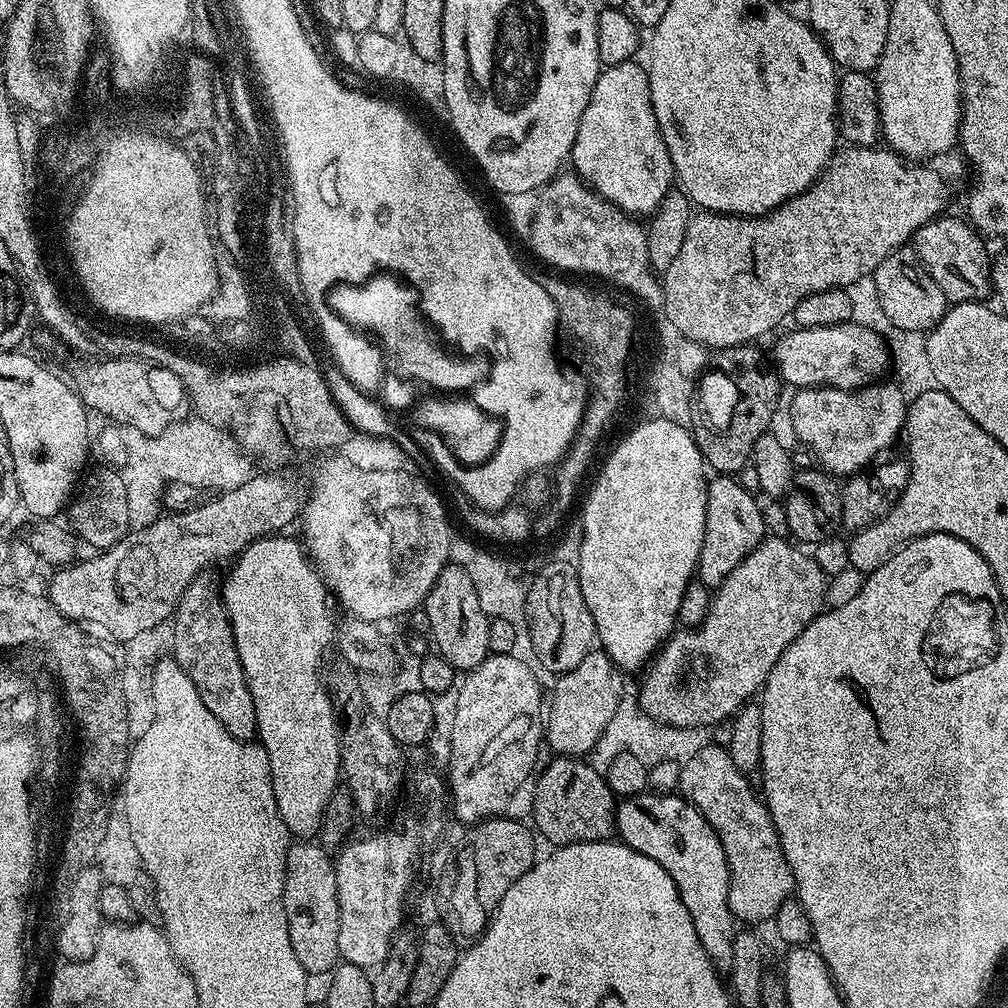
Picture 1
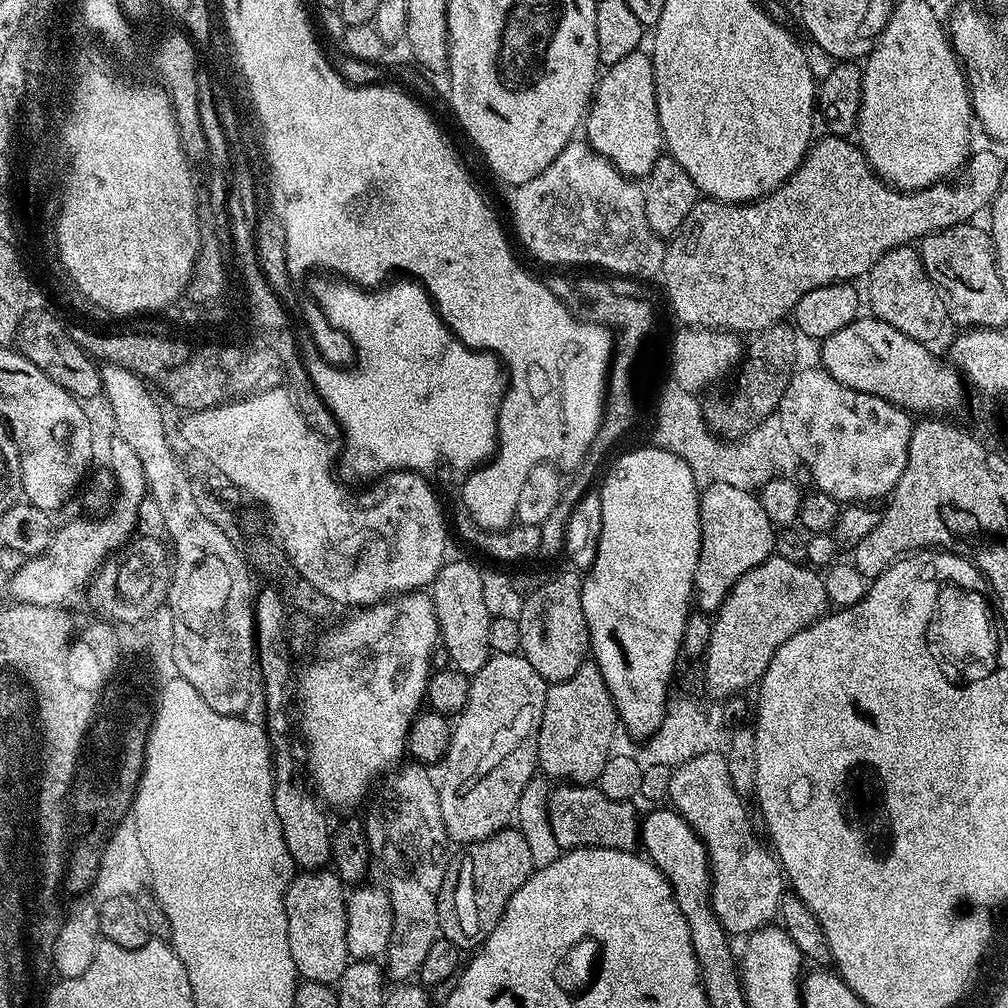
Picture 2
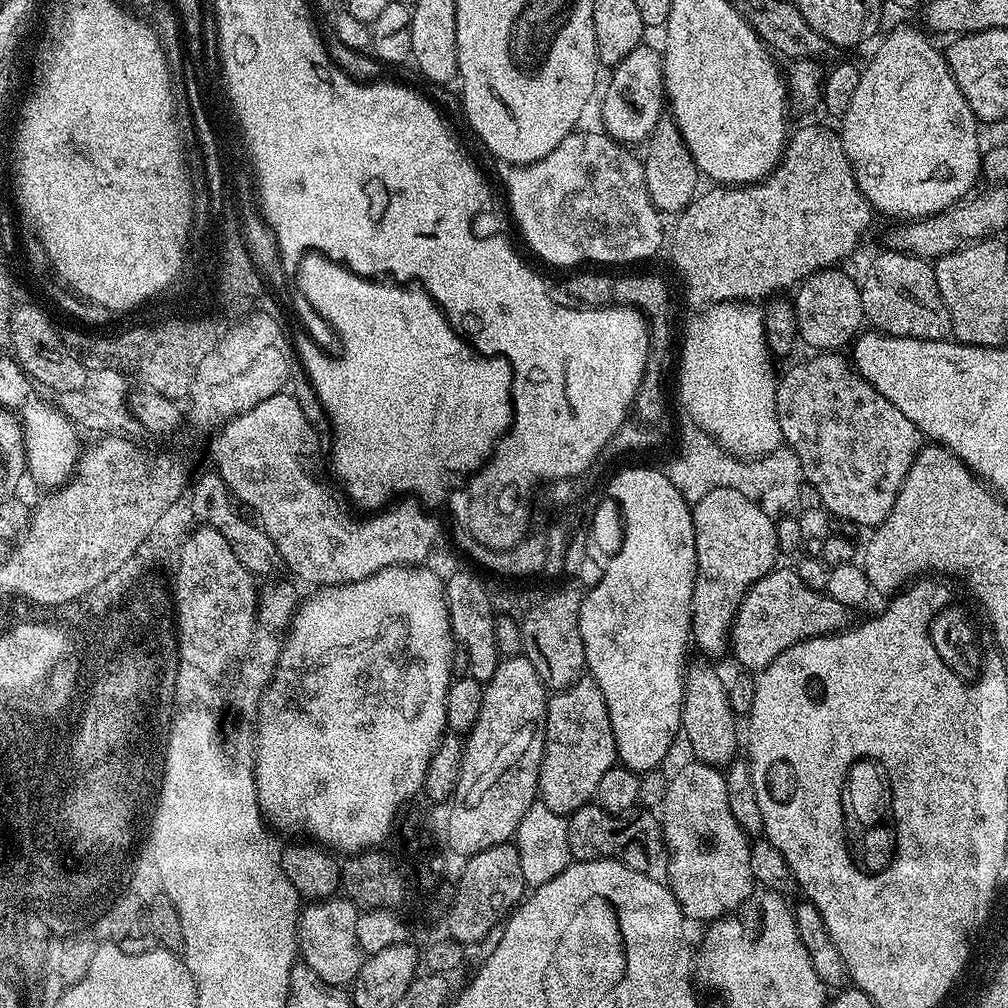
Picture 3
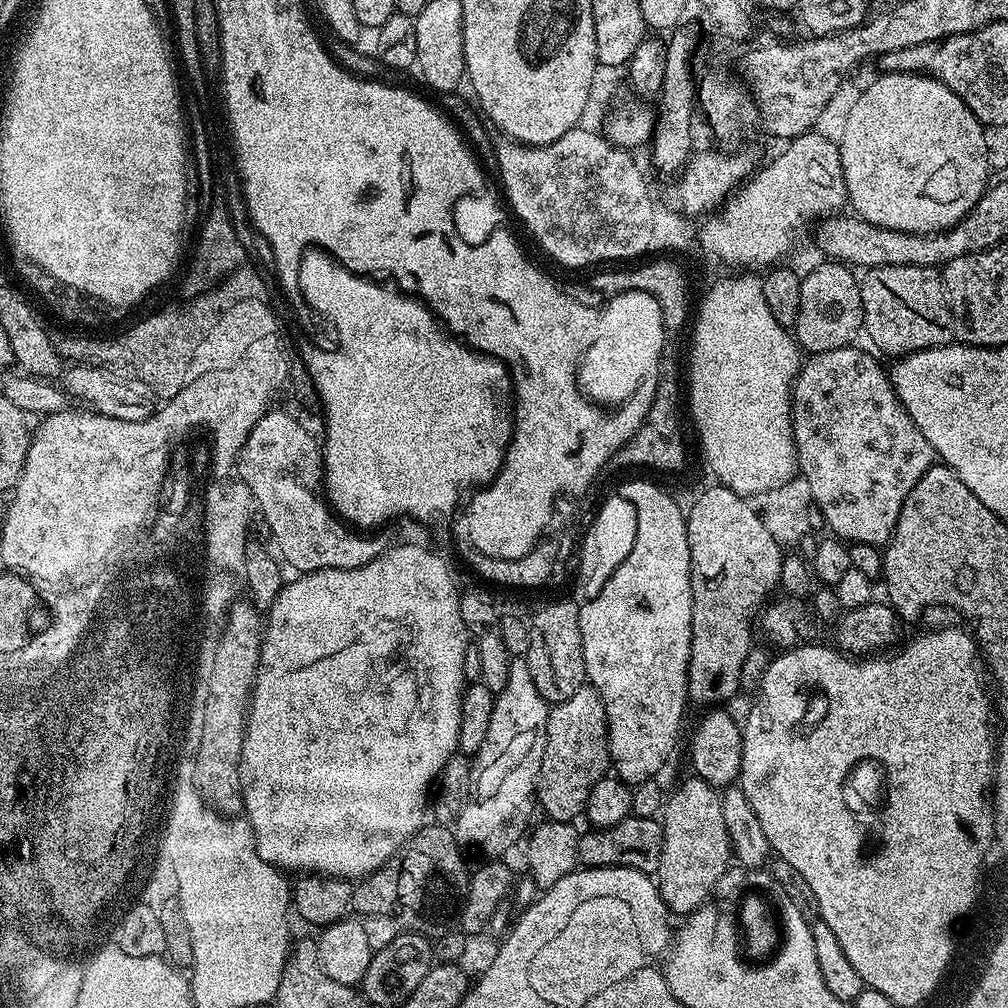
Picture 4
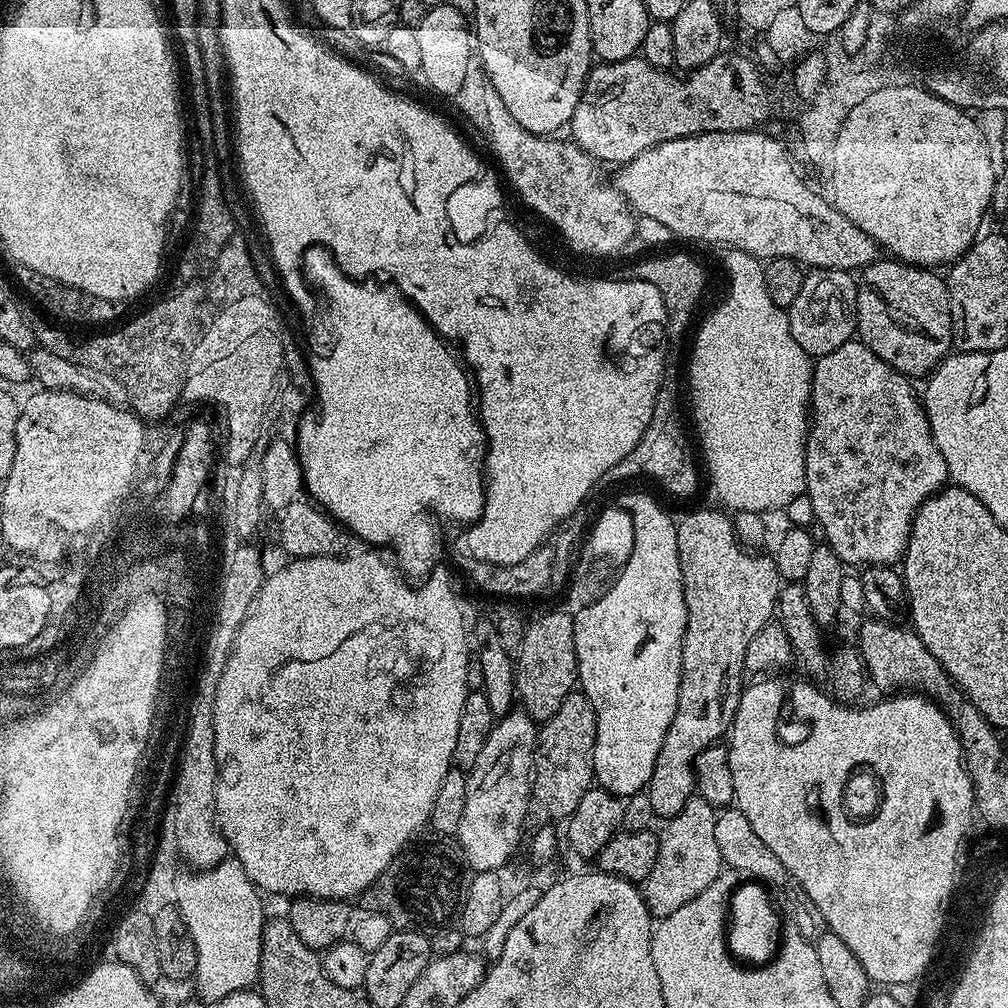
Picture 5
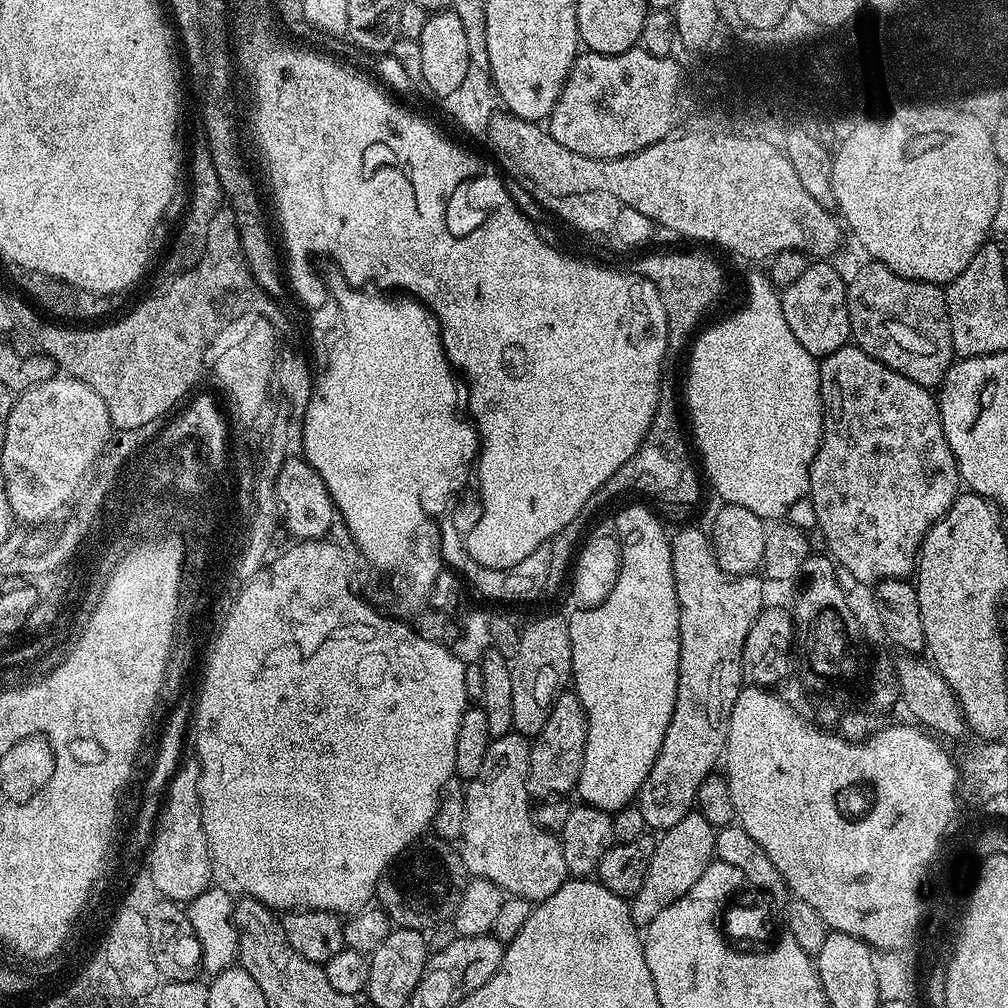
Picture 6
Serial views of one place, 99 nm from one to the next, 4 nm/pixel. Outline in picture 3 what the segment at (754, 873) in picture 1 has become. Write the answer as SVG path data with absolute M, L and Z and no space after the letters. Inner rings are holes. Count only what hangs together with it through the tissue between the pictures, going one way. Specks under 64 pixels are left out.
M693 762L668 776L662 805L662 831L666 857L668 856L666 883L672 889L672 896L678 902L680 911L689 921L722 920L735 913L739 904L747 902L754 886L751 870L752 845L749 833L744 832L742 826L738 826L738 818L734 818L734 813L730 810L724 773L717 765Z

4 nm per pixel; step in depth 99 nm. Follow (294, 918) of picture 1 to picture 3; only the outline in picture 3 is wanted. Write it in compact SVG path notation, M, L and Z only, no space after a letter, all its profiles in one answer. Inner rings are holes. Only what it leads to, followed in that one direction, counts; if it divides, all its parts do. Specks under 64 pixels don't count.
M340 894L333 896L331 900L309 903L301 911L298 925L298 952L303 963L308 964L310 970L314 970L314 974L318 974L318 978L322 978L322 982L348 986L360 973L360 967L363 966L366 959L365 953L361 952L358 946L358 918L360 913L361 909L357 905Z

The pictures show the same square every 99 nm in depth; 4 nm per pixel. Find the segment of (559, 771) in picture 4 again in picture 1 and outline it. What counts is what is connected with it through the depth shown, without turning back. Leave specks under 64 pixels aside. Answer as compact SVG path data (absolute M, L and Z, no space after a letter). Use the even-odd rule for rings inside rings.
M593 650L574 666L574 670L555 677L552 705L546 708L546 744L556 756L584 758L595 748L606 722L614 718L620 701L625 699L625 673L602 650Z

